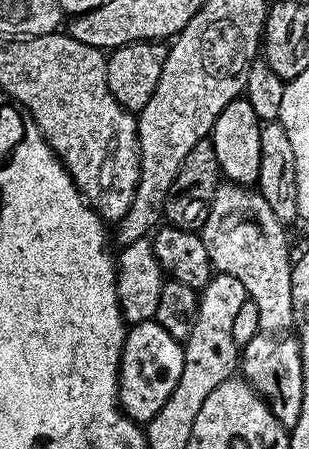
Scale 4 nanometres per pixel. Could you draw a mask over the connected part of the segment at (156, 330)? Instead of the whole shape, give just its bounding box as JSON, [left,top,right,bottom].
[118,320,184,424]

